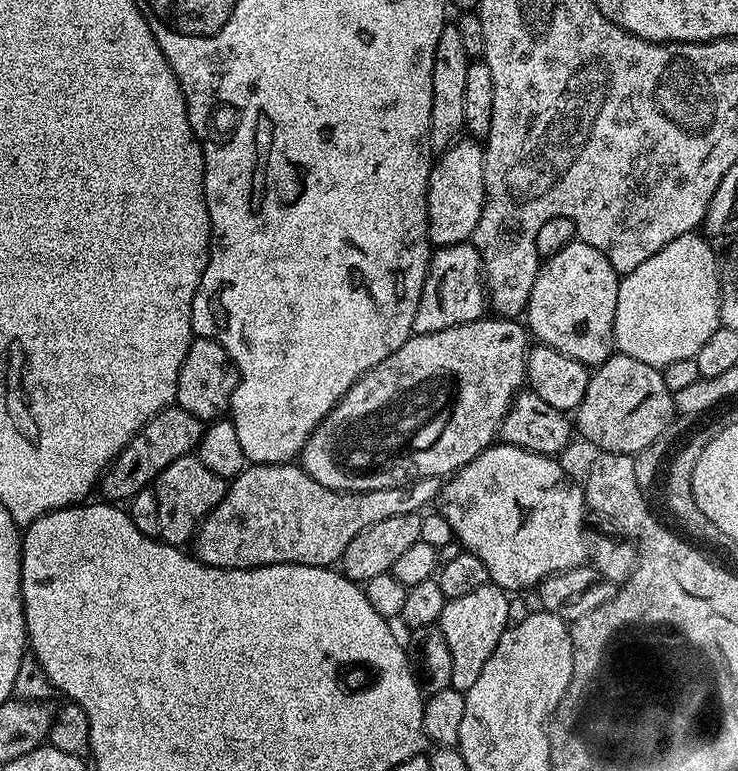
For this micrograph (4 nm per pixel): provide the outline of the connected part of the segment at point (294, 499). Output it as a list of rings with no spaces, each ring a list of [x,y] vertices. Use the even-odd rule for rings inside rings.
[[[292,462],[252,464],[232,477],[222,502],[218,502],[212,513],[200,521],[200,526],[190,541],[190,548],[196,559],[215,568],[261,568],[271,564],[305,564],[326,568],[339,561],[346,546],[350,546],[350,538],[362,534],[366,526],[374,526],[374,522],[382,522],[382,518],[390,518],[394,514],[424,510],[431,500],[433,503],[439,497],[441,487],[441,481],[437,477],[427,476],[386,490],[339,492],[322,486],[322,482],[314,482],[314,478],[310,478],[303,467]]]

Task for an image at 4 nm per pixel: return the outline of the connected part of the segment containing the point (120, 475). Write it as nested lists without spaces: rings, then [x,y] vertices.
[[[179,406],[163,408],[153,420],[142,426],[140,433],[108,465],[98,484],[98,492],[104,495],[101,497],[108,502],[131,501],[134,493],[149,487],[161,470],[170,466],[170,462],[195,453],[204,430],[205,425],[198,418],[194,418],[194,414]]]

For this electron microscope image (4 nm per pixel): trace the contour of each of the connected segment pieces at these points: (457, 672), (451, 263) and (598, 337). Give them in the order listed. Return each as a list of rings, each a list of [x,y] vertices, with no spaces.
[[[491,582],[478,586],[470,594],[463,598],[454,598],[444,601],[444,609],[438,621],[439,635],[444,637],[446,646],[450,646],[450,670],[451,688],[466,693],[470,686],[474,686],[475,680],[482,674],[482,666],[494,654],[494,646],[502,638],[502,634],[508,629],[507,604],[509,593]]]
[[[445,244],[433,251],[432,259],[428,262],[426,282],[422,286],[422,298],[418,298],[418,314],[414,314],[413,333],[434,334],[438,330],[450,330],[454,326],[469,324],[481,319],[486,312],[486,272],[480,263],[480,255],[475,244]]]
[[[583,239],[573,240],[536,269],[526,309],[526,324],[531,335],[539,343],[585,366],[600,365],[614,352],[614,310],[618,306],[620,281],[621,277],[603,252],[585,244]]]

